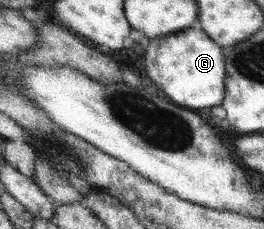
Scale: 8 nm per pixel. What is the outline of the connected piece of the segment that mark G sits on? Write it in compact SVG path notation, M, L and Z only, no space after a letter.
M186 29L149 42L143 58L143 74L155 86L157 92L165 94L167 100L187 108L209 108L223 104L226 94L226 55L207 32Z

